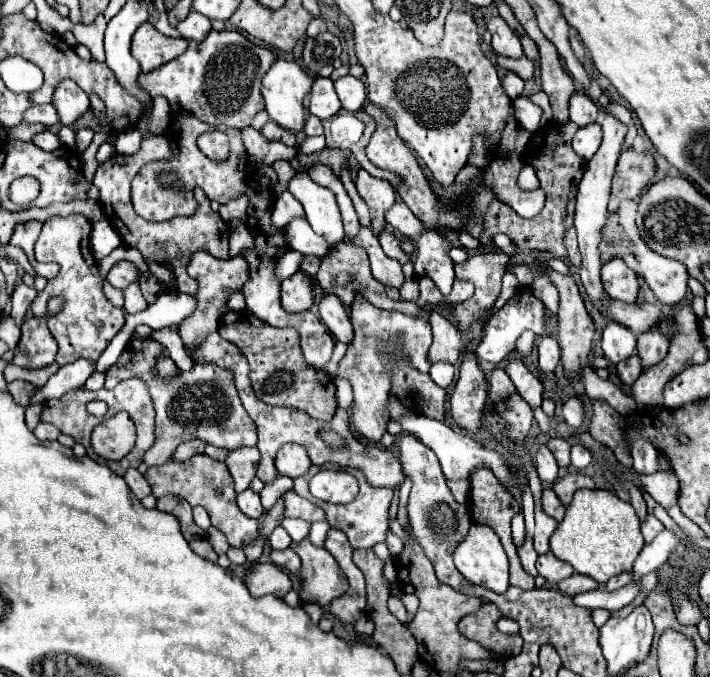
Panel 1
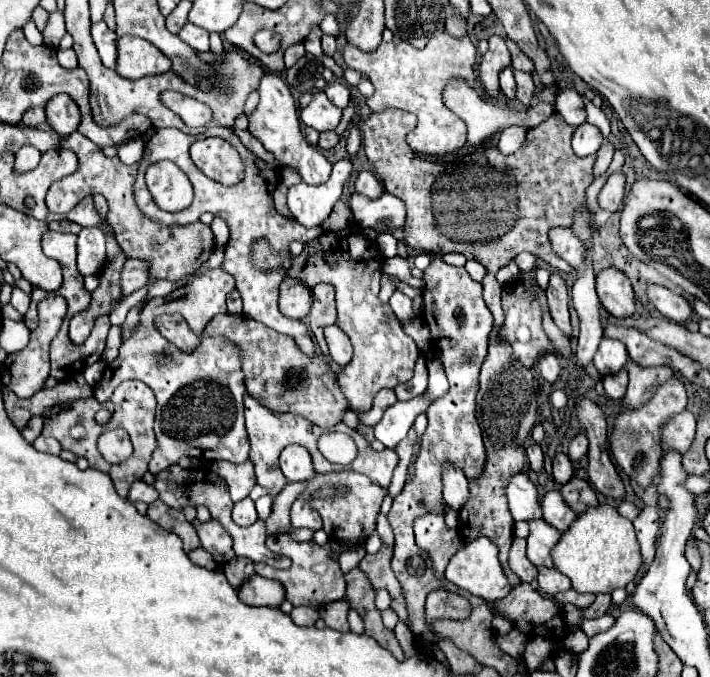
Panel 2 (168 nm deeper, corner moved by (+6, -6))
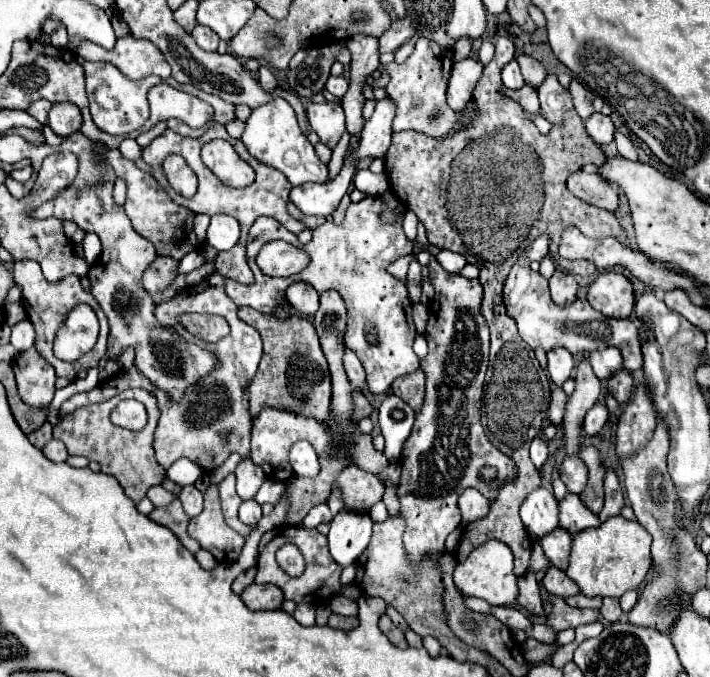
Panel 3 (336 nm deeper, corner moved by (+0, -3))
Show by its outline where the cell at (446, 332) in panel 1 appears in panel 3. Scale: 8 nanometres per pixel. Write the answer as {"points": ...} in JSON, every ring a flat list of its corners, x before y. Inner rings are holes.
{"points":[[415,370,403,378,397,378,391,386,391,392,405,400,417,412,425,396,425,374,421,370]]}

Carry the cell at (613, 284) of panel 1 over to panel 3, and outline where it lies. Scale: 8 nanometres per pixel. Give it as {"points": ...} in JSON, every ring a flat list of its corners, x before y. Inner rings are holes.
{"points":[[619,272,599,274,589,286,589,304,611,318,629,318,633,312,635,296,631,282]]}

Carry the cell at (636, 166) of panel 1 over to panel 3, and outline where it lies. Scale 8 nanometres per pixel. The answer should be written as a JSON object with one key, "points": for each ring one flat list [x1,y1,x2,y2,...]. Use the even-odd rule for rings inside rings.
{"points":[[579,170,567,180,567,188,583,202,593,204,597,208,611,210,611,212,617,208,619,202,617,188,613,184,605,184,605,180,601,180,601,176,597,174,587,174]]}

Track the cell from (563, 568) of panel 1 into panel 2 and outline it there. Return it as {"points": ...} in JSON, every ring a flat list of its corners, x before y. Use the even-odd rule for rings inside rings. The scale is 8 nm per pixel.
{"points":[[539,567,537,581,539,581,539,589,547,595,555,595,571,587,571,581,563,573,559,573,557,569,549,569,549,567]]}

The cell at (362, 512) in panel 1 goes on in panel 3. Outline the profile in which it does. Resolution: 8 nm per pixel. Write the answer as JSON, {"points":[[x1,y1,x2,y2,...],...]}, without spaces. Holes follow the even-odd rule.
{"points":[[347,466,339,474,337,484,343,488,343,502,349,510,367,512,383,496,383,482,375,474,355,466]]}

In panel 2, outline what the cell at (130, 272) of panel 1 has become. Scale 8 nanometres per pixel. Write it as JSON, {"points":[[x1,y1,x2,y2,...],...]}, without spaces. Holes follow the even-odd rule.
{"points":[[127,259,121,269,121,291,123,295,131,295,147,283,147,267,139,259]]}

